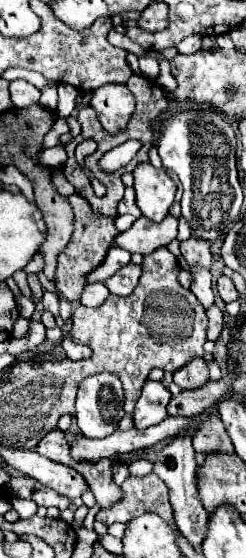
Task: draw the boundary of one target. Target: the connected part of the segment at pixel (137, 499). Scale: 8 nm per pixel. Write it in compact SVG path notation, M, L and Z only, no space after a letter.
M153 472L147 476L127 476L123 482L123 500L113 508L97 512L97 520L111 526L115 522L129 522L145 512L159 514L165 522L173 524L173 510L167 496L167 486Z

